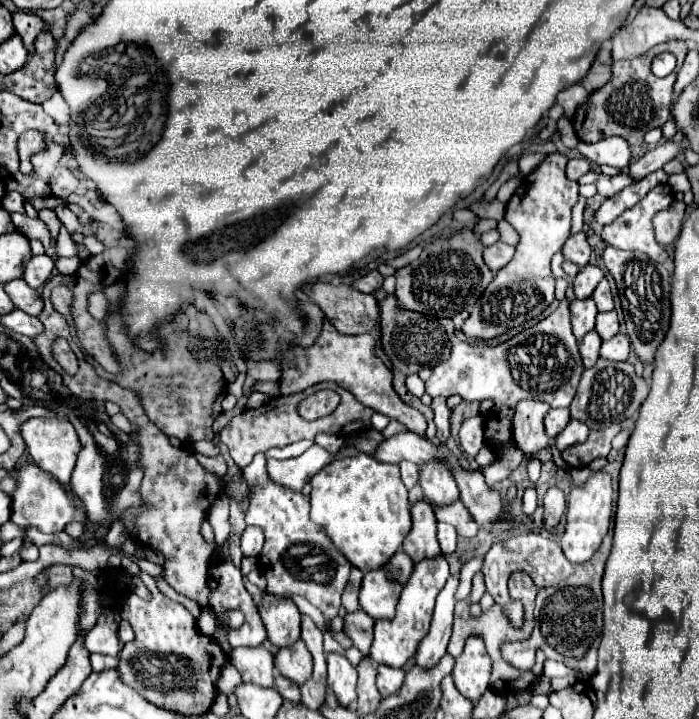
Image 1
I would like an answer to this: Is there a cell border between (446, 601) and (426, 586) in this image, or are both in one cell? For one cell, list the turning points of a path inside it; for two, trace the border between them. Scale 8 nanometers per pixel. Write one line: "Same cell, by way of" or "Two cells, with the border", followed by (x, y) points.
Two cells, with the border (415, 656), (420, 641), (429, 633), (436, 597), (445, 587), (446, 581), (451, 574)

